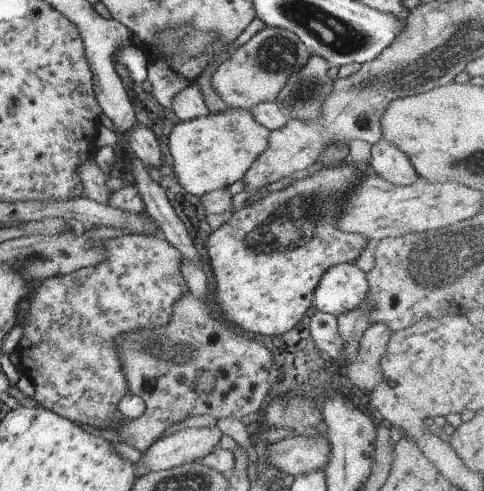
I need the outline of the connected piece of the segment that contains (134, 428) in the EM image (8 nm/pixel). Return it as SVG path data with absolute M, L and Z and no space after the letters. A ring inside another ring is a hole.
M188 292L184 298L180 298L172 306L172 318L166 326L156 328L142 328L138 332L128 332L118 336L116 340L118 358L123 364L124 376L128 381L130 394L139 396L146 405L144 414L138 419L126 418L120 414L120 421L115 421L108 426L108 430L116 432L123 442L128 443L136 450L144 453L154 442L163 436L166 430L166 407L172 404L172 412L182 412L182 396L188 396L194 400L186 400L190 404L188 414L208 414L220 420L221 418L244 418L246 414L252 414L259 410L268 392L268 370L273 367L272 354L261 342L246 338L244 334L238 334L230 326L226 326L225 320L217 314L215 308L206 304L202 299L197 298ZM200 372L214 374L214 390L210 394L197 390L194 380L200 376Z

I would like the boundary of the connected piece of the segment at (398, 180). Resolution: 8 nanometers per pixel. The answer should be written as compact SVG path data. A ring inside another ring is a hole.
M380 142L372 145L371 161L369 163L372 173L381 176L394 186L410 186L418 182L419 175L414 166L403 152L394 144Z

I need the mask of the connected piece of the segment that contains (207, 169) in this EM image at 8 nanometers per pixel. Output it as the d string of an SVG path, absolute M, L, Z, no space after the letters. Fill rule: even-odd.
M229 107L222 114L209 113L205 117L181 122L172 128L169 148L174 161L178 184L194 196L234 184L246 174L256 158L266 150L270 130L257 122L250 110Z

